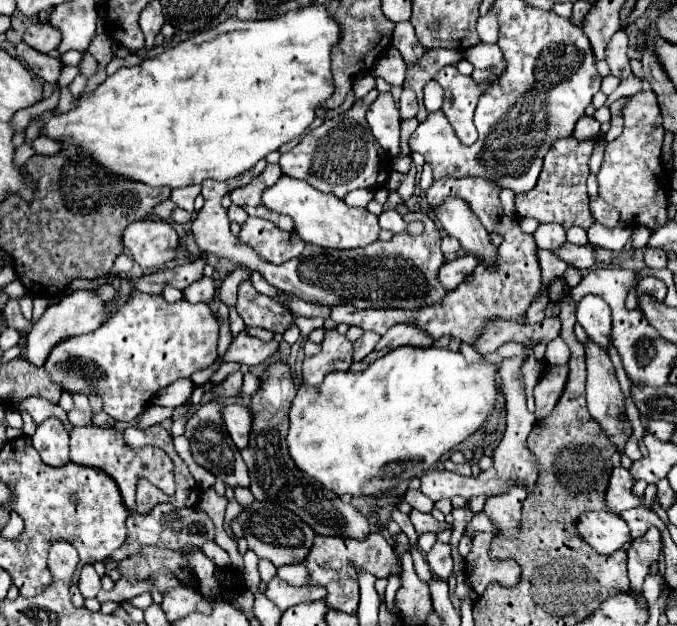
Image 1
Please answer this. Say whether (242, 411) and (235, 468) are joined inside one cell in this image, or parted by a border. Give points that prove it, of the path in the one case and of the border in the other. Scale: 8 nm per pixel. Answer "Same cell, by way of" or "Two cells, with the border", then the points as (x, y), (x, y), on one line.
Two cells, with the border (225, 406), (223, 409), (223, 419), (226, 428), (234, 444), (241, 451)

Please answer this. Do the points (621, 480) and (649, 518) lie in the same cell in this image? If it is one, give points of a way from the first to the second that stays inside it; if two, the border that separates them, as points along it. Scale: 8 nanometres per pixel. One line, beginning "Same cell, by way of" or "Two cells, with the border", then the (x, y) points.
Two cells, with the border (620, 514), (622, 512), (625, 512), (626, 510), (630, 510), (630, 508), (635, 508), (642, 505)

